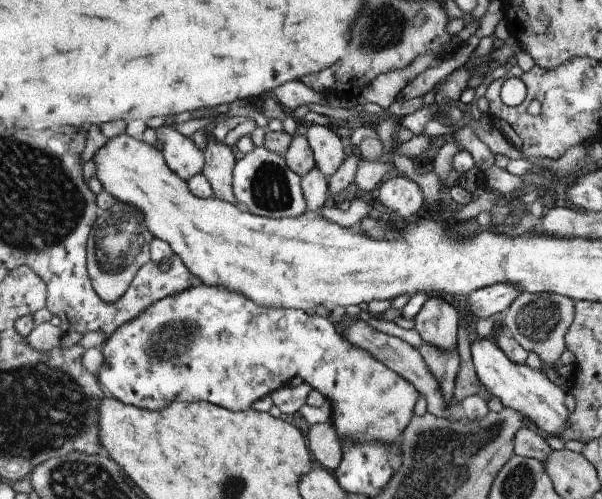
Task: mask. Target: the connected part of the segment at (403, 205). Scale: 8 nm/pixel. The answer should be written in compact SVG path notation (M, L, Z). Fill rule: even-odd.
M405 175L393 177L389 181L381 181L379 189L379 203L387 209L391 209L401 219L411 219L423 213L425 197L421 187L417 187L413 181L409 181Z

